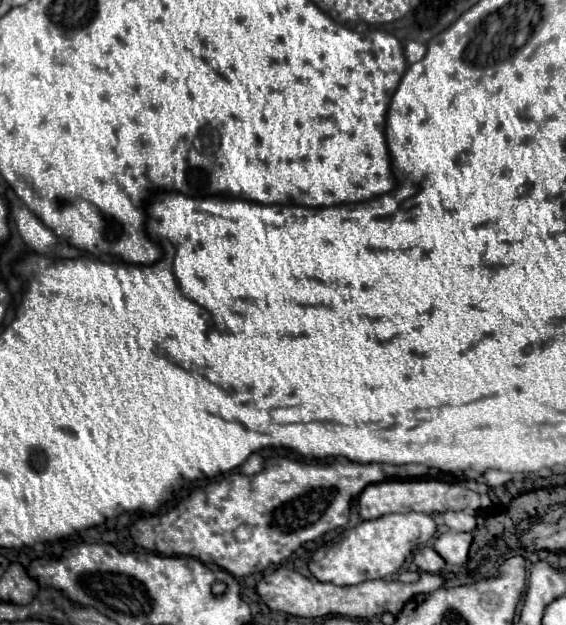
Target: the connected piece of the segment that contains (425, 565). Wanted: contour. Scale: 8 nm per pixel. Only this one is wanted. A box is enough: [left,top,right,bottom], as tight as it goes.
[414,546,446,572]

